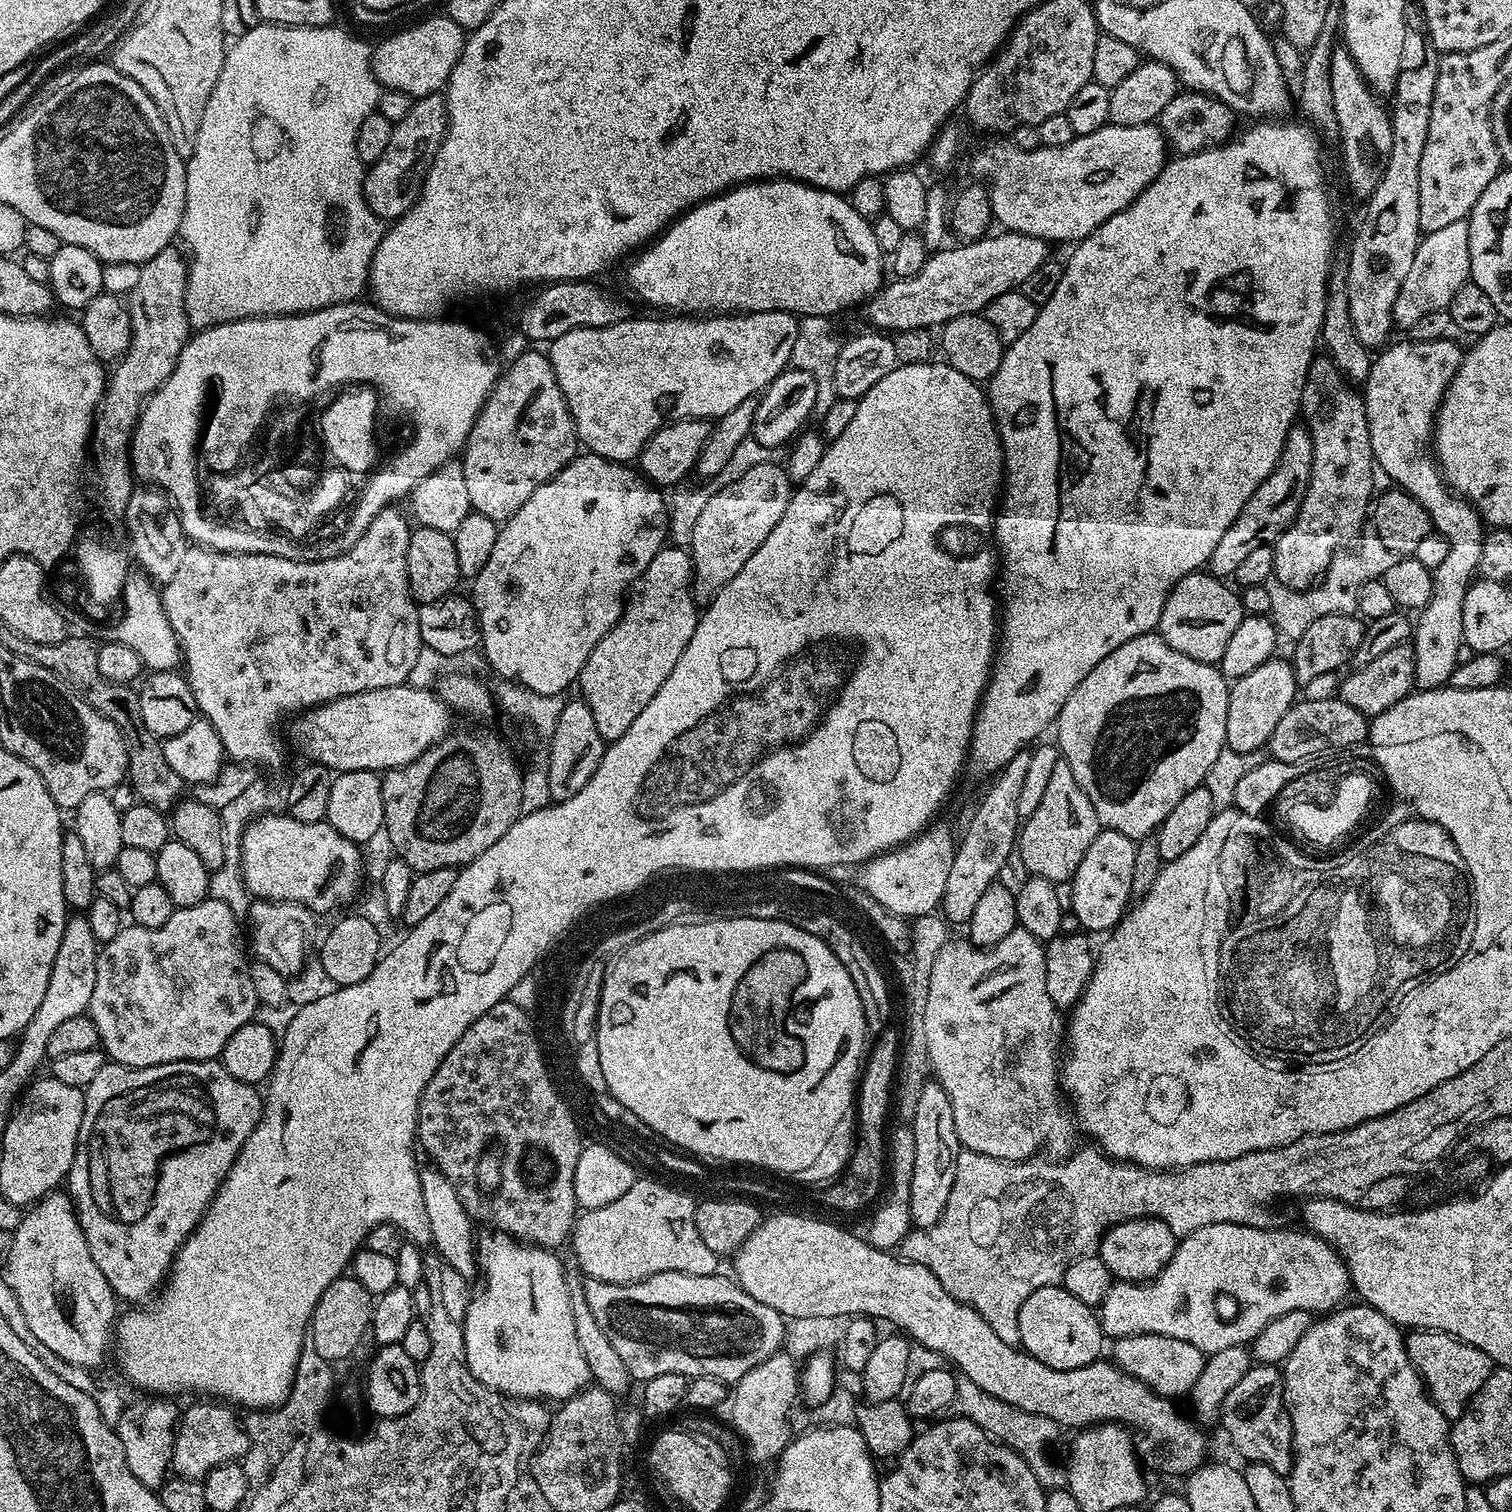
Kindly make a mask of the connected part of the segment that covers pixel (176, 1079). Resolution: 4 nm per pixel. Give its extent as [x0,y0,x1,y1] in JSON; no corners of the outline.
[66,1060,264,1306]

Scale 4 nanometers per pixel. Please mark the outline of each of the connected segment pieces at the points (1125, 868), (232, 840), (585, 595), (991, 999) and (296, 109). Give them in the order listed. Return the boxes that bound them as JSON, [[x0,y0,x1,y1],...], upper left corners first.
[[1070,830,1137,933],[209,783,288,919],[470,454,669,695],[924,927,1078,1160],[179,22,386,329]]

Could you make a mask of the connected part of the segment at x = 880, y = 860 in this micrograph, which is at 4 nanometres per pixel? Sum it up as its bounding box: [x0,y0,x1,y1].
[859,823,958,918]

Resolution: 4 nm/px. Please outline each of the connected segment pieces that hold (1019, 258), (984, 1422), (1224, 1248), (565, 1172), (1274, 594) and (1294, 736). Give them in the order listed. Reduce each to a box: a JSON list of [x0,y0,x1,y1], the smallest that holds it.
[[866,230,1049,334],[954,1379,1068,1490],[1098,1222,1350,1354],[416,1004,582,1250],[1264,532,1399,642],[1266,698,1369,765]]

